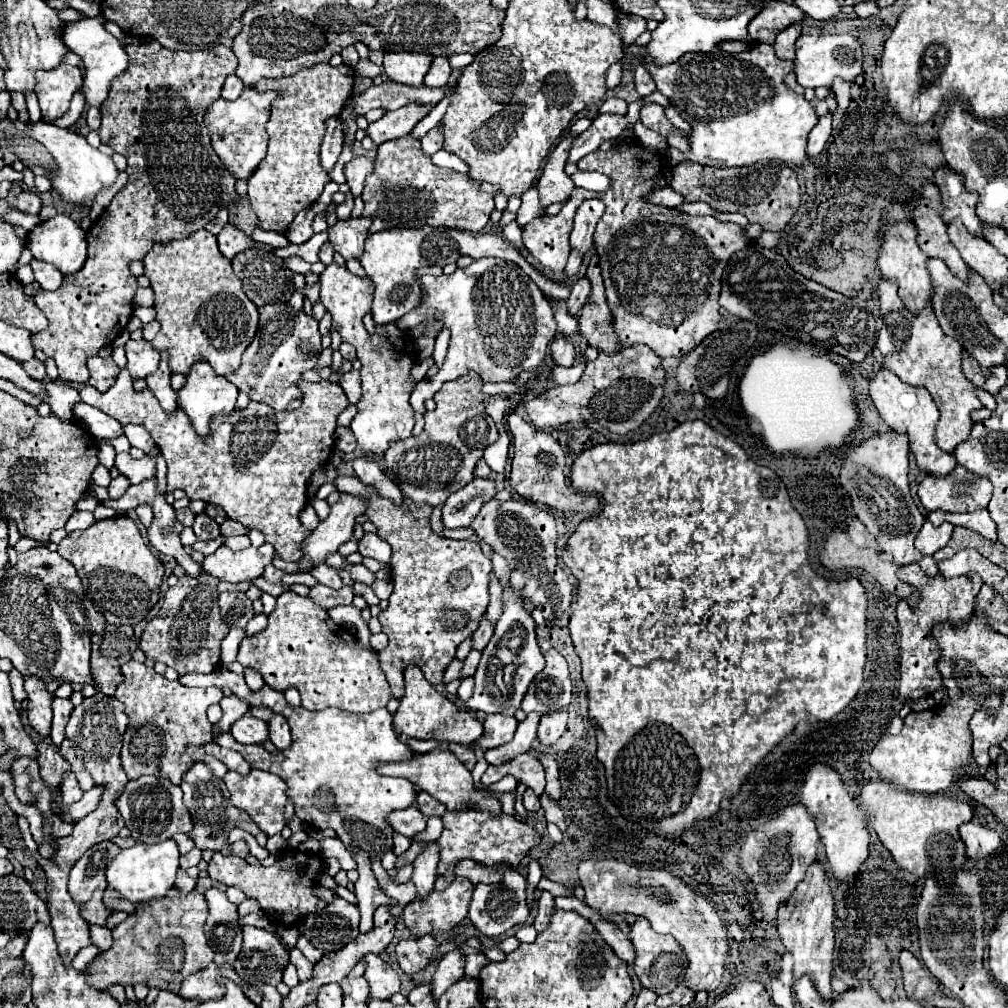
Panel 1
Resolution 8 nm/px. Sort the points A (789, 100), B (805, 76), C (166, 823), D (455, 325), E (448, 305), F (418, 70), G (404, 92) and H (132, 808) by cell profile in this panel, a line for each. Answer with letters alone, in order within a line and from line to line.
A
B
C H
D E
F
G

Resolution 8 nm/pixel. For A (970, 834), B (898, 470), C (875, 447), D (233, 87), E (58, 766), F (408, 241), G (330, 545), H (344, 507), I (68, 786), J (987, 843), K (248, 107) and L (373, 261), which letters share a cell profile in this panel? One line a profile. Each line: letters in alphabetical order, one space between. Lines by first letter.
A J
B C
D
E
F L
G H
I
K

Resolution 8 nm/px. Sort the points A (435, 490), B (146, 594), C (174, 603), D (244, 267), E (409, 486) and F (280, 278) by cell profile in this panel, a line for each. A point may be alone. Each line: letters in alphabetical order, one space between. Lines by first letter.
A E
B
C
D F

